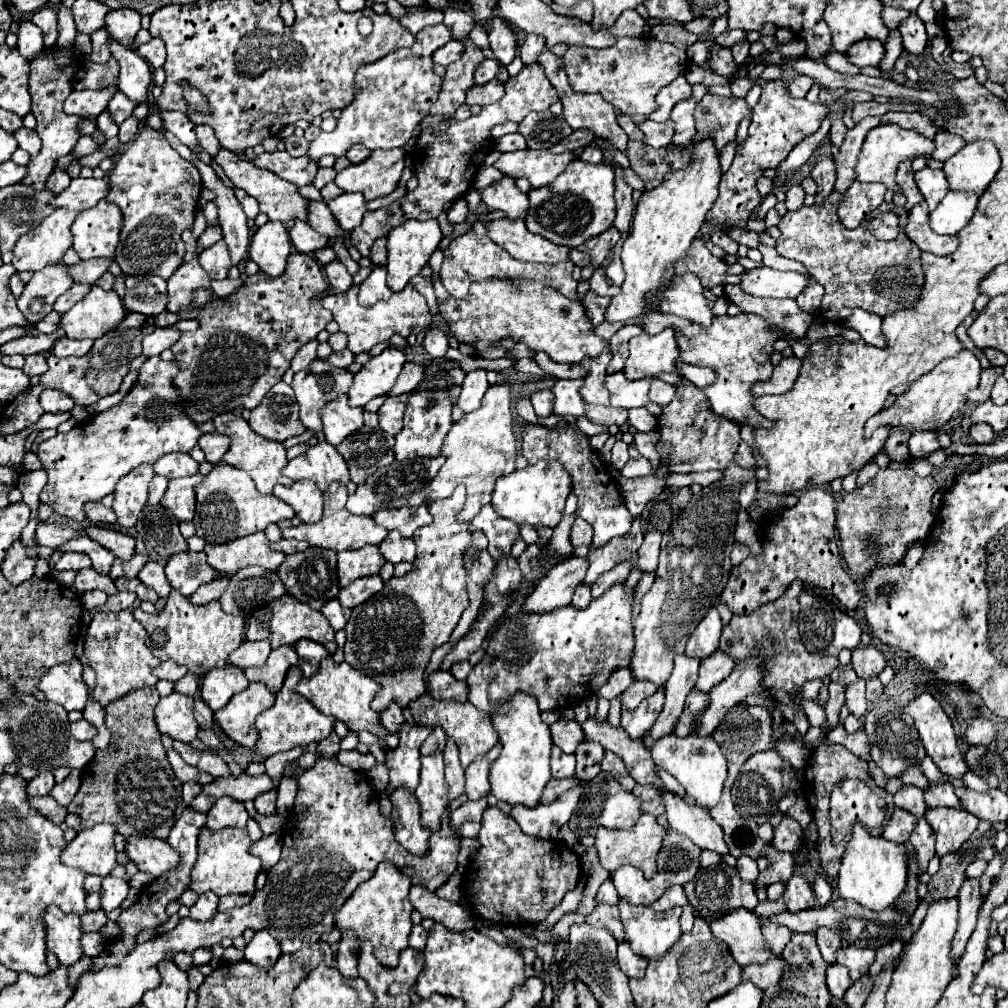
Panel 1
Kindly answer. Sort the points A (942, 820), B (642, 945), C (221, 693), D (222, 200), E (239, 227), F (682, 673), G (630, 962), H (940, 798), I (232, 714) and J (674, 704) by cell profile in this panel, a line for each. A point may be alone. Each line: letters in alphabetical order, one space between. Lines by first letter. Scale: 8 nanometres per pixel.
A
B
C
D E
F J
G
H
I

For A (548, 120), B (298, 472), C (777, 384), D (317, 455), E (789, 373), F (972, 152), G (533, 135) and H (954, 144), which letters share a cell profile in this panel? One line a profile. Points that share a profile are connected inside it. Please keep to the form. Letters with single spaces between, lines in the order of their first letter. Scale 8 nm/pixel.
A G
B D
C E
F
H

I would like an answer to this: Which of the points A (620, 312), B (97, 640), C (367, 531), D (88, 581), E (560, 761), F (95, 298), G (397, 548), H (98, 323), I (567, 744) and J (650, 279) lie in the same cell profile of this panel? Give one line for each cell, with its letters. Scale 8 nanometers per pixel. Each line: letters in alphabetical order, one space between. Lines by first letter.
A J
B
C
D
E
F H
G
I

